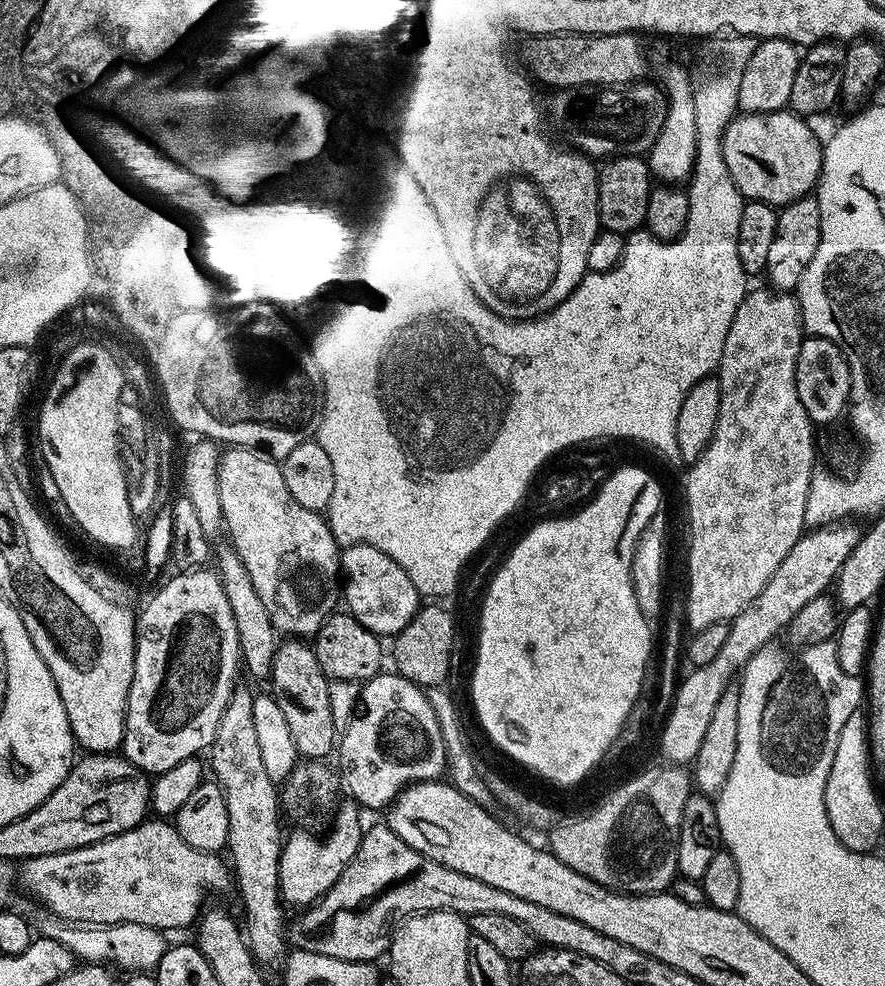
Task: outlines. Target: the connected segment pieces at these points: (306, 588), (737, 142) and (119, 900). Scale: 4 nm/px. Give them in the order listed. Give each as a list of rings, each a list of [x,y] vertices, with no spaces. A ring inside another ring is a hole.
[[[232,446],[221,455],[220,497],[224,528],[232,535],[230,543],[242,562],[246,562],[254,590],[258,590],[258,598],[262,598],[262,606],[266,606],[266,614],[270,614],[270,622],[277,633],[288,638],[315,637],[316,631],[333,616],[342,600],[342,548],[328,528],[327,519],[294,502],[290,490],[286,490],[286,478],[282,478],[280,464],[250,448]]]
[[[791,110],[767,112],[767,114],[740,114],[728,123],[724,131],[724,157],[726,170],[730,170],[730,178],[736,184],[740,195],[748,200],[761,200],[763,204],[783,206],[801,200],[809,195],[820,183],[820,171],[824,161],[822,140],[812,133],[807,119],[797,116]]]
[[[148,818],[145,819],[144,823],[140,824],[138,827],[126,830],[125,832],[123,832],[122,834],[118,834],[117,836],[108,836],[105,838],[105,840],[99,840],[98,842],[94,842],[90,846],[86,846],[85,848],[68,848],[64,852],[59,852],[58,854],[46,854],[45,856],[39,856],[38,858],[30,858],[29,860],[23,861],[23,863],[19,865],[19,868],[20,880],[22,883],[24,883],[25,890],[28,891],[29,894],[32,895],[38,903],[45,904],[45,906],[48,907],[54,915],[56,915],[53,917],[59,918],[61,921],[71,922],[73,925],[76,926],[99,926],[102,924],[141,924],[142,926],[150,926],[151,928],[169,930],[168,928],[188,928],[191,926],[191,924],[193,927],[193,925],[195,925],[197,921],[199,921],[202,915],[202,909],[205,907],[205,905],[203,906],[204,899],[207,898],[208,892],[224,892],[227,890],[227,888],[231,889],[233,887],[234,880],[233,877],[230,875],[229,865],[225,863],[225,861],[223,864],[223,862],[219,860],[220,858],[221,857],[215,852],[203,852],[202,850],[194,850],[194,846],[190,846],[182,837],[180,837],[175,823],[169,822],[167,819],[164,818]]]

